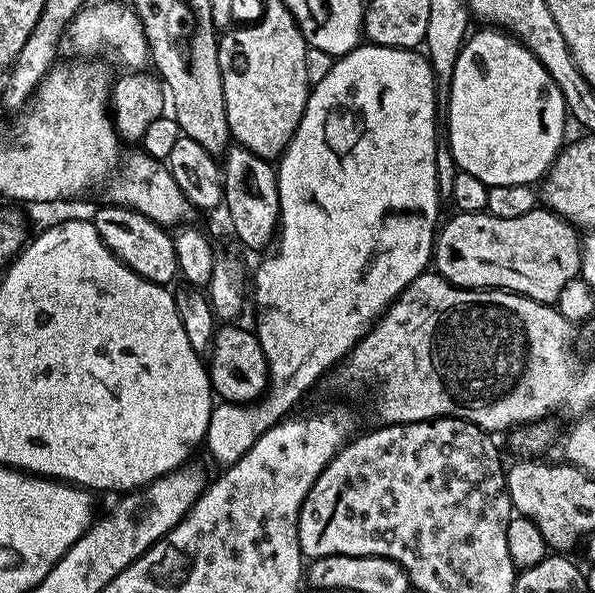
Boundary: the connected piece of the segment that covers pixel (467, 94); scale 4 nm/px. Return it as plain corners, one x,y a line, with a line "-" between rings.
493,26
481,29
462,47
450,82
450,108
444,111
444,131
450,134
454,164
488,188
537,184
567,138
566,99
548,69
523,43

